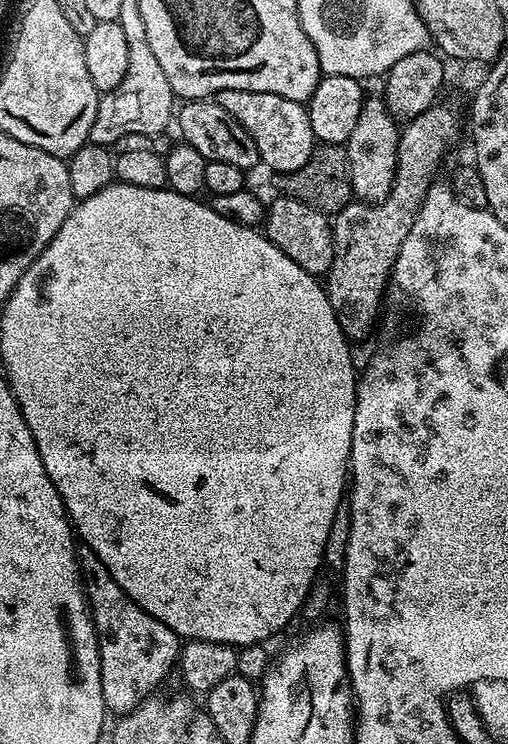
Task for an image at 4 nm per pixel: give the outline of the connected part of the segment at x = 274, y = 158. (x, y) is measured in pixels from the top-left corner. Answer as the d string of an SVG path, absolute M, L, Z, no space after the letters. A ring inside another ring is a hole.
M222 90L215 100L254 138L254 146L260 151L260 164L273 168L273 173L293 172L298 166L306 166L314 147L314 137L308 109L305 105L278 94L266 94L254 90Z

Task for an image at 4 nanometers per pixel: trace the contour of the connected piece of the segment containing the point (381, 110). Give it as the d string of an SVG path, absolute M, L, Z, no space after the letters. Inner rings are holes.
M381 95L365 97L357 125L345 144L350 161L353 195L363 203L376 203L389 196L397 170L397 142L399 125L388 112Z

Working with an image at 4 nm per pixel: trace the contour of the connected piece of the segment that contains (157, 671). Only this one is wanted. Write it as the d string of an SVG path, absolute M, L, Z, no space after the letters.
M81 555L78 568L82 573L82 588L86 593L86 604L90 609L92 623L96 626L96 634L100 641L100 673L102 674L102 698L105 709L109 713L123 714L135 712L149 696L157 691L156 688L168 676L168 671L177 667L180 658L182 641L179 636L166 626L164 620L154 618L142 606L138 606L122 589L108 572L108 564L96 556Z

